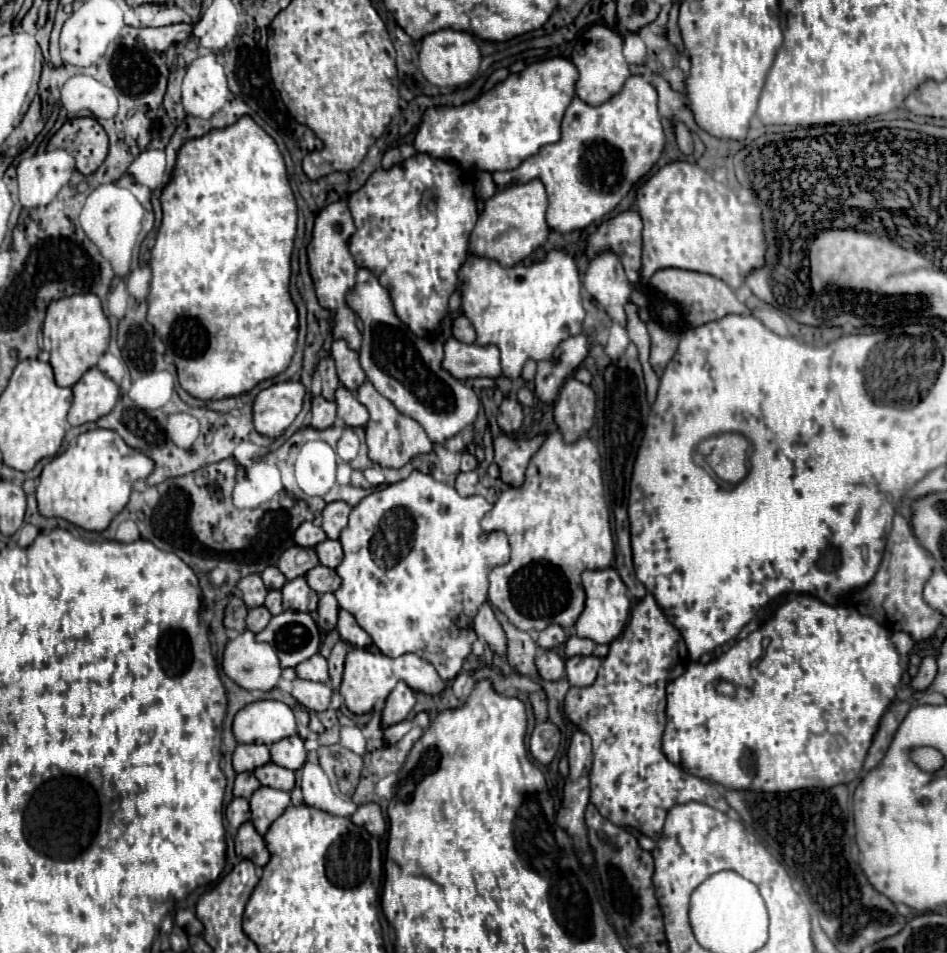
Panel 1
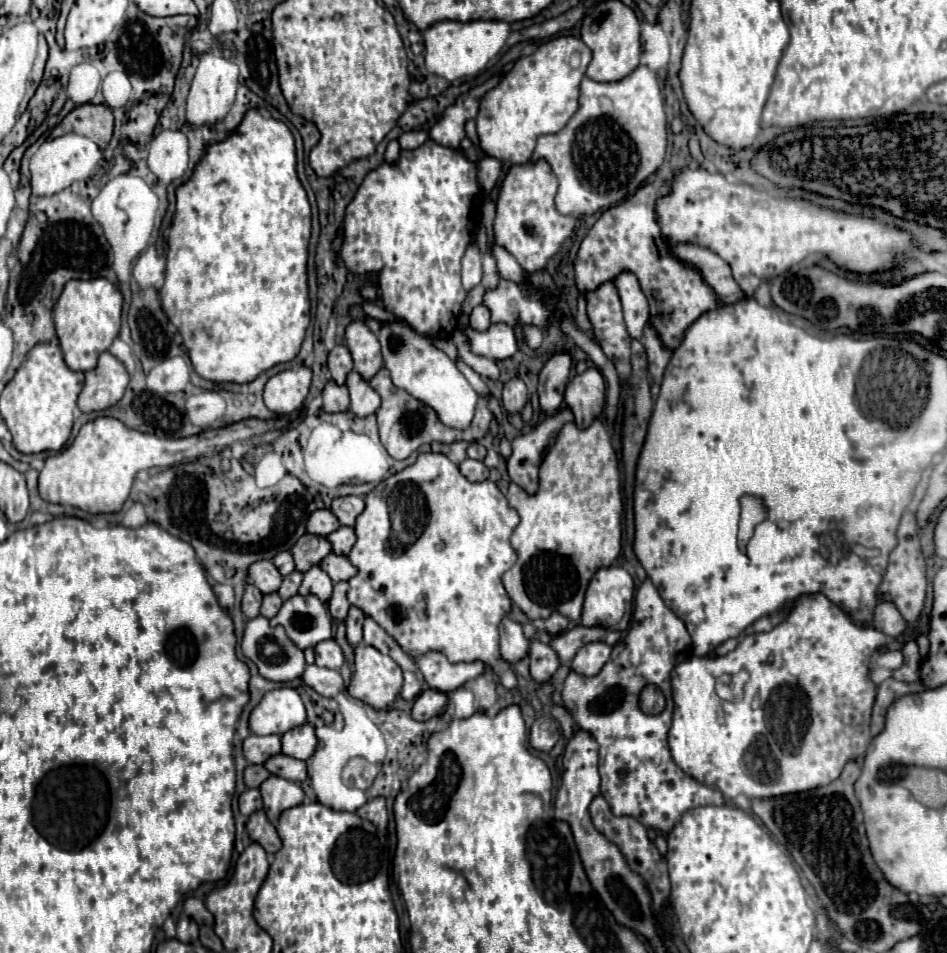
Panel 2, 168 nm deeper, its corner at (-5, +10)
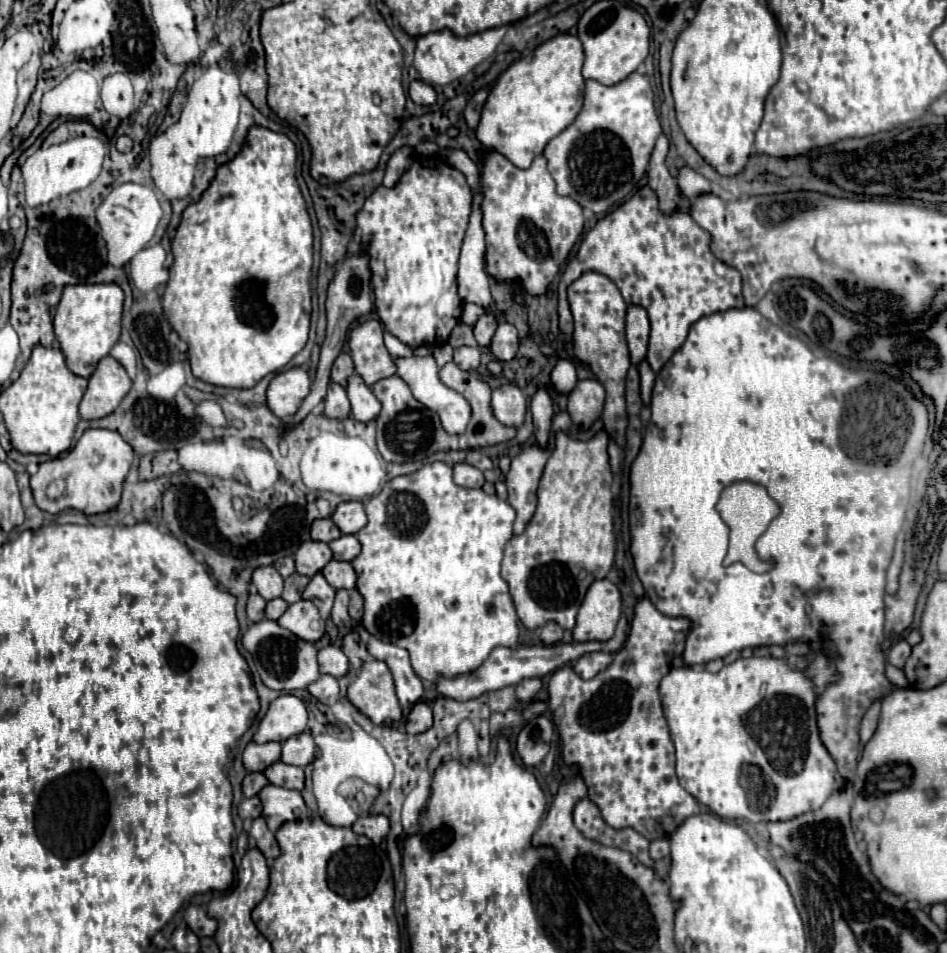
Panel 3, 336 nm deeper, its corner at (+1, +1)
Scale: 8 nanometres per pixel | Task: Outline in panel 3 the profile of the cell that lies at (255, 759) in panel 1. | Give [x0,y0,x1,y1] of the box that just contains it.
[242,741,280,771]

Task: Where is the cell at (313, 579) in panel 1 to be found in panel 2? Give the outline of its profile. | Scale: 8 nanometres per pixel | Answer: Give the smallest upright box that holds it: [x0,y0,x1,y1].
[320,554,358,582]

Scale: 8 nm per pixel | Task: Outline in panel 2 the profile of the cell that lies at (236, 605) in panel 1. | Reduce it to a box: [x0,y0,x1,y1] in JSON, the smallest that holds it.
[242,584,262,620]

